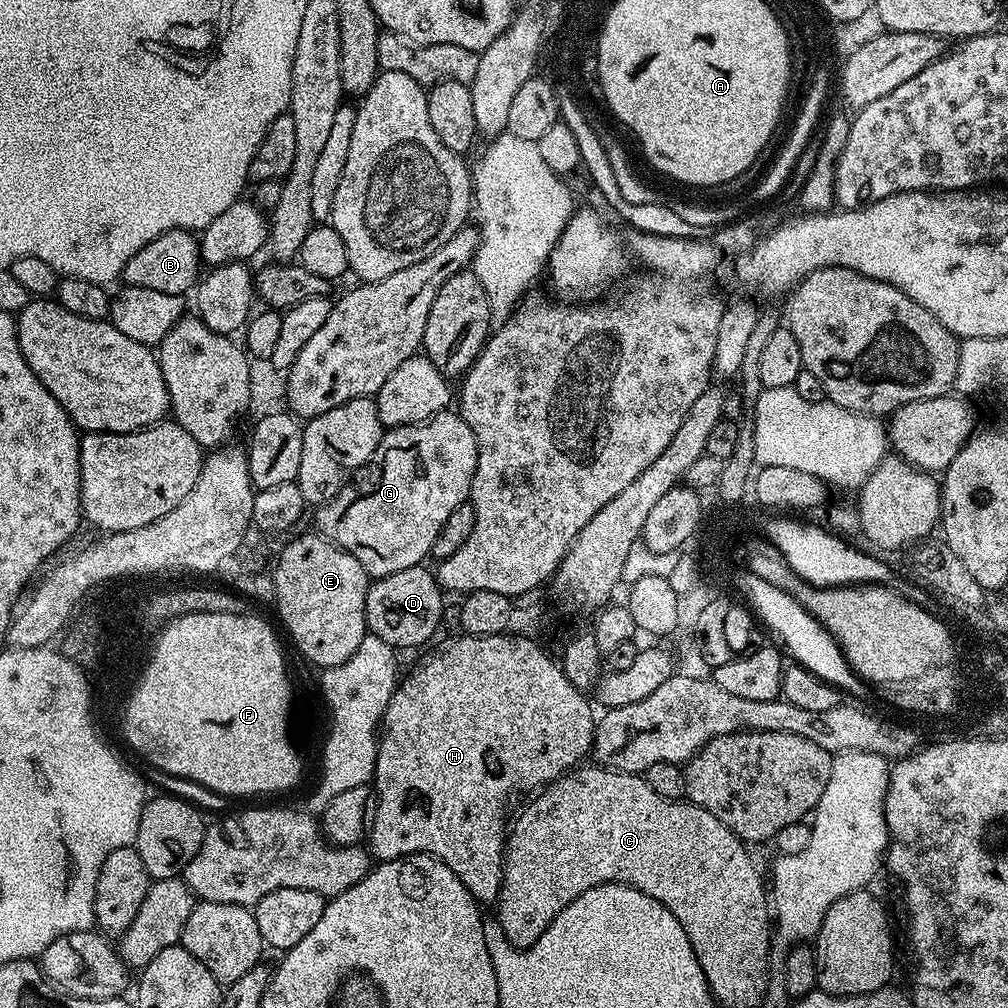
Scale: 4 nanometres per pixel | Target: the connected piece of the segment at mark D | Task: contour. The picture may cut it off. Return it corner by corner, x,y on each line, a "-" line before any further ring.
417,566
398,570
398,574
381,576
373,579
368,586
366,594
366,610
364,611
364,623
367,631
373,636
382,638
390,647
403,650
403,648
416,648
419,644
424,644
432,635
437,634
441,627
443,610
446,605
446,596
431,571
427,572
427,567

